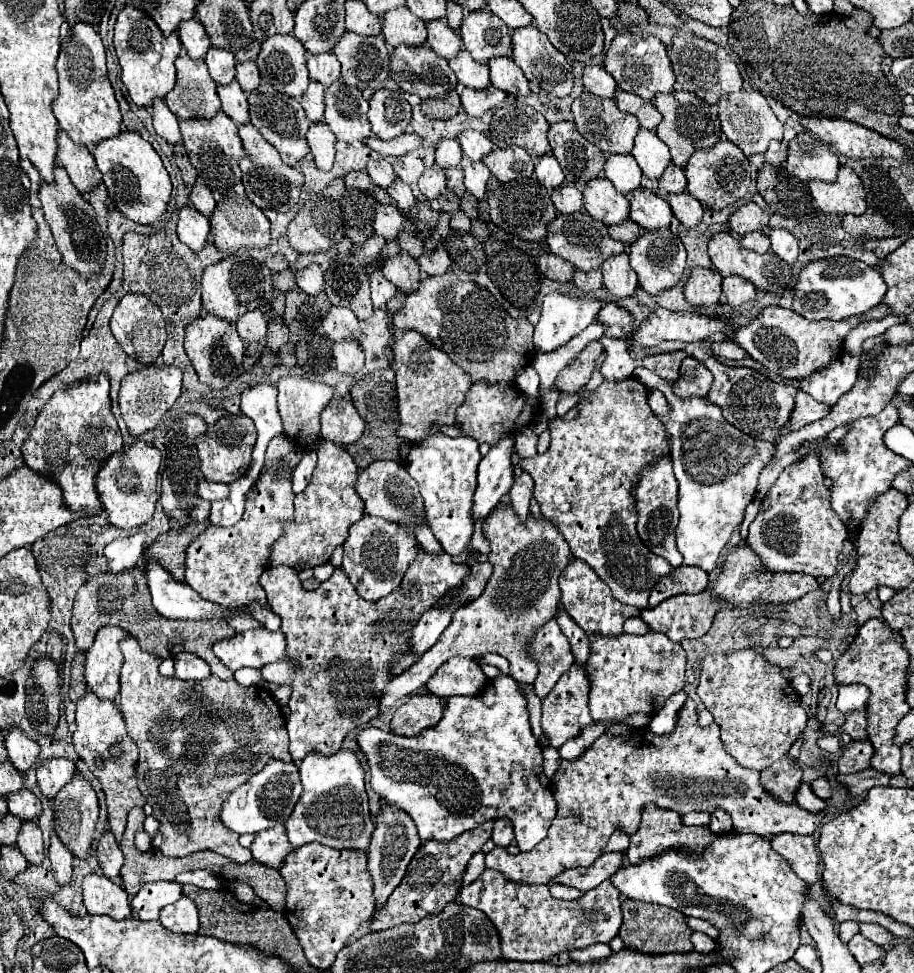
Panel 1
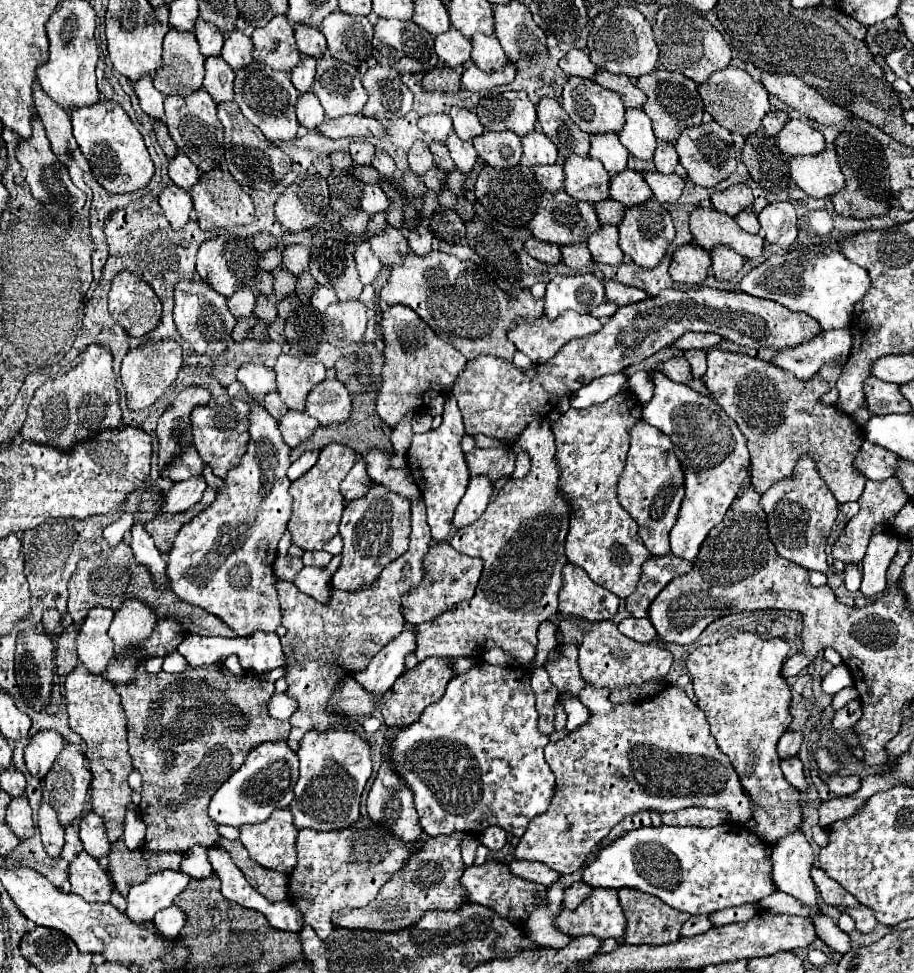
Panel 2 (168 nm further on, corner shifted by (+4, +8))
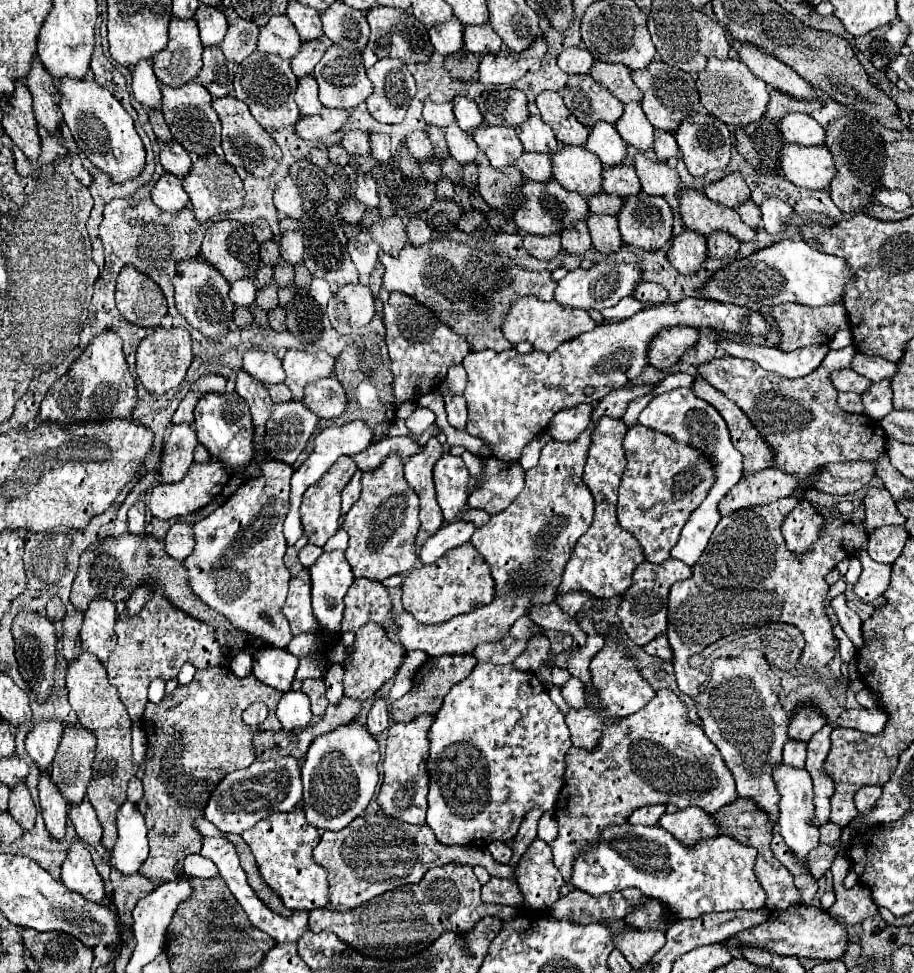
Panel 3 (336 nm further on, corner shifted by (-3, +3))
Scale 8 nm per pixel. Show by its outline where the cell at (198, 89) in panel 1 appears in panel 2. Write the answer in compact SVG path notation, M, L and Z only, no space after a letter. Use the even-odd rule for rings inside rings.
M169 29L163 39L163 63L153 77L153 85L163 95L187 97L203 85L205 57L199 53L195 33Z

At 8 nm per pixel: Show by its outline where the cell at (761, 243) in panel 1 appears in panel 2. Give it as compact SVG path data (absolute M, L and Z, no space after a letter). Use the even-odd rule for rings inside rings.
M743 209L741 213L735 215L735 219L741 225L741 229L745 229L745 231L749 231L749 233L757 233L759 231L759 221L757 221L757 215L753 211Z

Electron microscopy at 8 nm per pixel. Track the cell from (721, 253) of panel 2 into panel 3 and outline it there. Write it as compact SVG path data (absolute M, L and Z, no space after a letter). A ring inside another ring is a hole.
M724 232L710 234L706 238L706 242L708 242L710 258L722 260L722 262L732 262L736 252L738 252L738 248L740 248L740 242L736 238L732 238L730 234L724 234Z

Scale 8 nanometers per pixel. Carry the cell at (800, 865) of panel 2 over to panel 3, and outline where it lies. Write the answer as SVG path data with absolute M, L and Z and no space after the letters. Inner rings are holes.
M778 766L774 770L774 778L776 778L776 786L780 790L780 820L778 820L778 832L782 834L784 842L788 844L788 848L792 850L794 858L804 866L804 870L810 874L808 870L808 854L812 848L818 846L820 842L820 832L818 826L814 826L812 816L814 816L814 790L812 790L812 776L806 770L792 770L790 766Z

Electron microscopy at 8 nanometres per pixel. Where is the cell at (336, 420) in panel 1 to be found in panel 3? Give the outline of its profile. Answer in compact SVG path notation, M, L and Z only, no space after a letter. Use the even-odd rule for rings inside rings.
M334 376L310 382L306 386L304 394L306 394L304 396L304 404L314 414L318 414L320 418L336 418L348 406L346 392L344 392L342 384Z

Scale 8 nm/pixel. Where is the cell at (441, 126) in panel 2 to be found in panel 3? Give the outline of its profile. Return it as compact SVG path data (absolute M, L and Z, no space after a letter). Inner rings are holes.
M430 100L424 104L424 120L432 126L438 128L448 128L454 122L454 112L452 112L452 104L432 104Z

